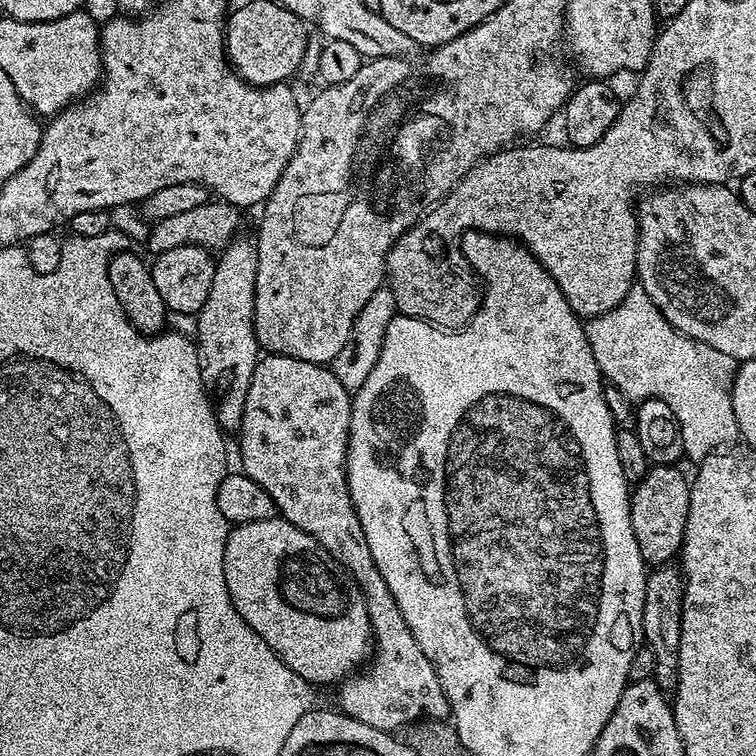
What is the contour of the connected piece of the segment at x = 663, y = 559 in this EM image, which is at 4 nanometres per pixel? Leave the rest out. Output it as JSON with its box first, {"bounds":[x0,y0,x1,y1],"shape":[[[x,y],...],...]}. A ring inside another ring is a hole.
{"bounds":[630,464,690,566],"shape":[[[657,464],[655,466],[649,467],[648,473],[643,476],[642,479],[635,481],[634,487],[630,492],[630,522],[632,523],[632,529],[634,530],[634,538],[638,542],[638,550],[642,554],[642,558],[649,565],[659,566],[672,561],[675,561],[680,554],[680,547],[684,545],[684,531],[686,530],[686,518],[688,517],[688,511],[690,510],[690,480],[686,475],[683,476],[680,473],[681,469],[679,467],[673,466],[671,464]]]}

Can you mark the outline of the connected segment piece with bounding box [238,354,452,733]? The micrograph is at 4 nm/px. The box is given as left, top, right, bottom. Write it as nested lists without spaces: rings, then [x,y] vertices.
[[[261,355],[259,362],[254,366],[254,378],[250,378],[250,394],[246,394],[246,410],[242,416],[238,433],[241,464],[239,467],[244,475],[254,482],[258,482],[258,486],[262,486],[262,490],[266,490],[266,494],[270,494],[270,498],[274,498],[279,515],[289,520],[294,526],[298,526],[298,530],[306,530],[306,534],[310,534],[310,538],[317,540],[338,561],[340,567],[346,569],[360,584],[362,594],[366,598],[366,610],[370,614],[374,651],[371,653],[366,666],[361,667],[359,671],[347,677],[339,685],[340,704],[338,704],[338,708],[345,716],[354,718],[358,722],[366,722],[366,726],[374,726],[374,730],[395,733],[397,730],[403,729],[404,725],[414,724],[417,720],[448,720],[452,715],[452,707],[446,698],[444,687],[436,673],[436,667],[432,665],[430,658],[426,658],[426,654],[422,654],[422,646],[418,646],[410,626],[406,626],[406,618],[402,616],[402,610],[398,610],[398,602],[394,602],[394,594],[390,594],[390,586],[386,586],[386,578],[382,578],[382,573],[378,570],[373,555],[370,554],[370,546],[366,546],[366,534],[362,534],[362,522],[358,522],[358,514],[354,510],[354,502],[350,498],[350,490],[348,489],[348,435],[350,434],[351,413],[352,396],[346,390],[346,386],[342,386],[342,382],[338,382],[338,378],[334,378],[331,367],[314,362],[302,362],[298,358],[290,358],[289,356]]]

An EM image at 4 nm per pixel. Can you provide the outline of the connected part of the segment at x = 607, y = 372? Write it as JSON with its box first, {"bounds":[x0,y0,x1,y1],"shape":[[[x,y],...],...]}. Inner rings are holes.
{"bounds":[584,286,740,461],"shape":[[[634,286],[622,298],[614,310],[601,316],[593,316],[585,323],[584,333],[590,342],[590,350],[594,354],[594,362],[598,362],[601,377],[614,385],[626,398],[633,402],[641,400],[661,400],[674,410],[674,418],[678,418],[678,426],[682,430],[685,457],[690,461],[704,460],[710,453],[727,449],[740,440],[738,422],[734,418],[732,405],[732,383],[736,377],[738,362],[730,354],[722,354],[706,342],[696,340],[680,333],[654,306],[652,299],[644,289]]]}

